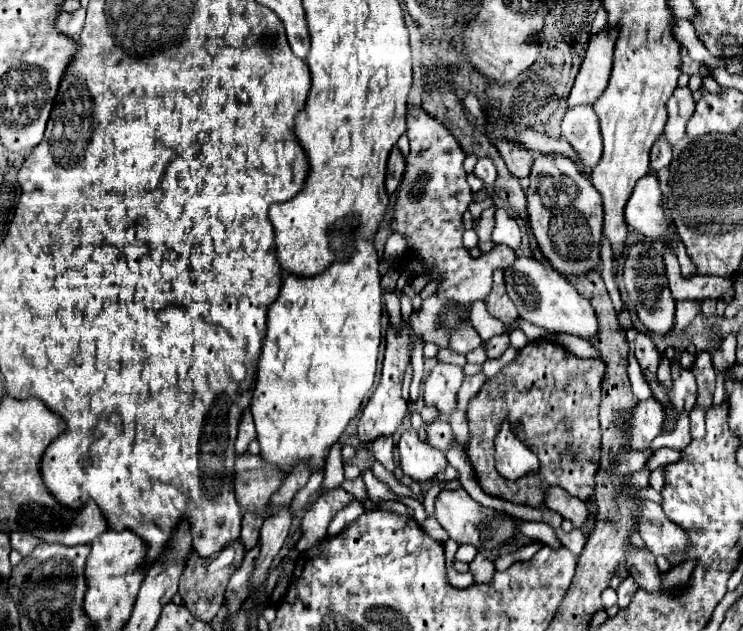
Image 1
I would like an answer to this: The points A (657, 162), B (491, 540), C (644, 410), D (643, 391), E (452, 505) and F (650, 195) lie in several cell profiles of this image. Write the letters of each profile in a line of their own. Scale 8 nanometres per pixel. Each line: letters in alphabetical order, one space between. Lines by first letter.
A
B E
C
D
F

